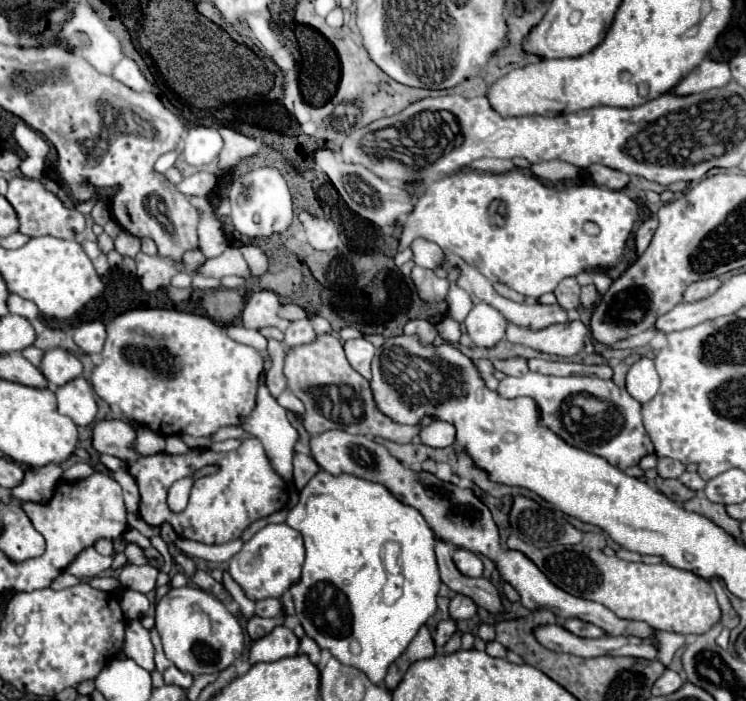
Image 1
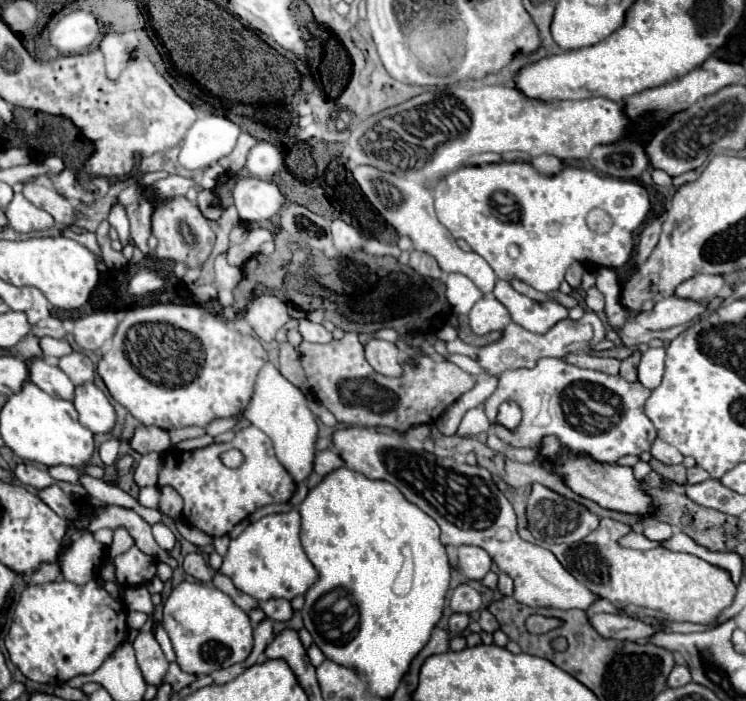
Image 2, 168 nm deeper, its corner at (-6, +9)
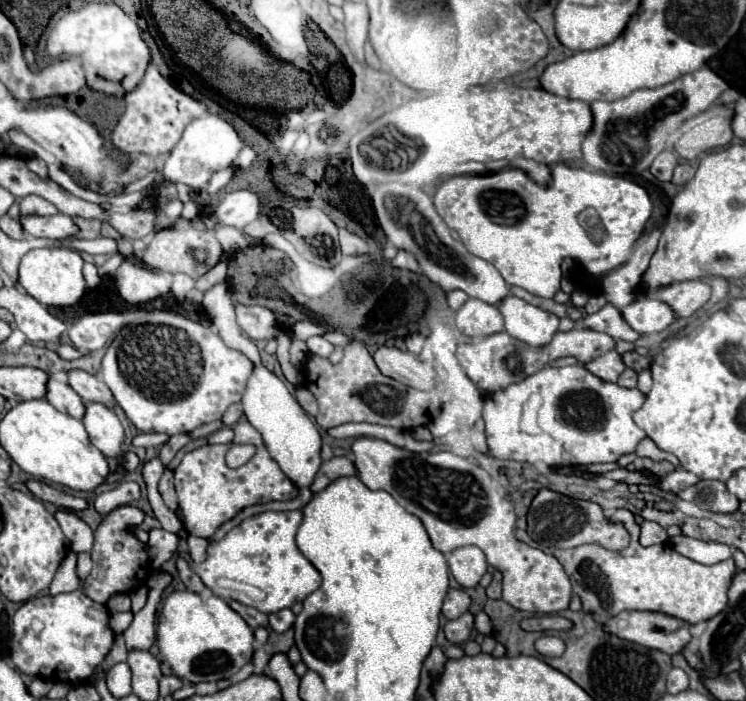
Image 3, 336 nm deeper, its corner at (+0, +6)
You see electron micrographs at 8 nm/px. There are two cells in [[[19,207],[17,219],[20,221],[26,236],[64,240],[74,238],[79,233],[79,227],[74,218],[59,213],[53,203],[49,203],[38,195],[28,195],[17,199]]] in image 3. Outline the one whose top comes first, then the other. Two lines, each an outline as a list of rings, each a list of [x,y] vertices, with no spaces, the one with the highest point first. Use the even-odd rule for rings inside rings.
[[[28,195],[17,199],[16,209],[18,207],[21,209],[18,212],[20,216],[52,216],[59,213],[53,203],[49,203],[49,201],[46,201],[38,195]]]
[[[64,213],[52,216],[17,215],[17,219],[20,221],[26,236],[64,240],[65,238],[74,238],[74,235],[80,231],[74,218]]]

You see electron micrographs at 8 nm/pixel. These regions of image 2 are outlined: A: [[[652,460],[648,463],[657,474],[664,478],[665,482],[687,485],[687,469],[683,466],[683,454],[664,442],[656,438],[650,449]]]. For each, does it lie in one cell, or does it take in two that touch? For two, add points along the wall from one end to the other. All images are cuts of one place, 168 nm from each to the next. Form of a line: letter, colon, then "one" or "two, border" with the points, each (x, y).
A: two, border (653, 458), (668, 464), (682, 463)

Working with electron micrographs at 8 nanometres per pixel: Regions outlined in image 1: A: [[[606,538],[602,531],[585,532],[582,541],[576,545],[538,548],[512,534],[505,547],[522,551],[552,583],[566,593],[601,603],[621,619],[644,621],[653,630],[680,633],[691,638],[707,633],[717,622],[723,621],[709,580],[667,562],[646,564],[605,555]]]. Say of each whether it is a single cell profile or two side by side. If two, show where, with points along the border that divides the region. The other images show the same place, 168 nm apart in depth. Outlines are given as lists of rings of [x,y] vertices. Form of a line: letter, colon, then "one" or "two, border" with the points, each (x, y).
A: one

